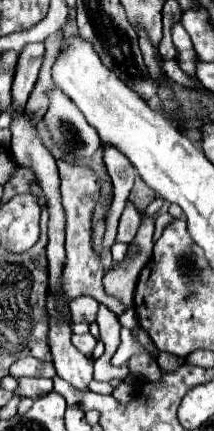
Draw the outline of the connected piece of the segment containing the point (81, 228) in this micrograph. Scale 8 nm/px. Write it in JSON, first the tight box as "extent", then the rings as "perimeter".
{"extent":[56,160,128,318],"perimeter":[[[56,160],[58,172],[60,172],[60,194],[62,194],[62,208],[66,214],[66,238],[64,238],[64,268],[62,268],[62,278],[60,278],[60,288],[62,288],[62,302],[70,304],[74,298],[82,294],[90,294],[96,298],[100,304],[104,304],[110,312],[120,318],[128,308],[114,296],[108,296],[102,286],[104,278],[104,266],[100,256],[92,248],[92,212],[94,212],[94,194],[96,200],[100,198],[100,178],[98,174],[88,168],[88,166],[78,166],[70,164],[64,160]]]}

